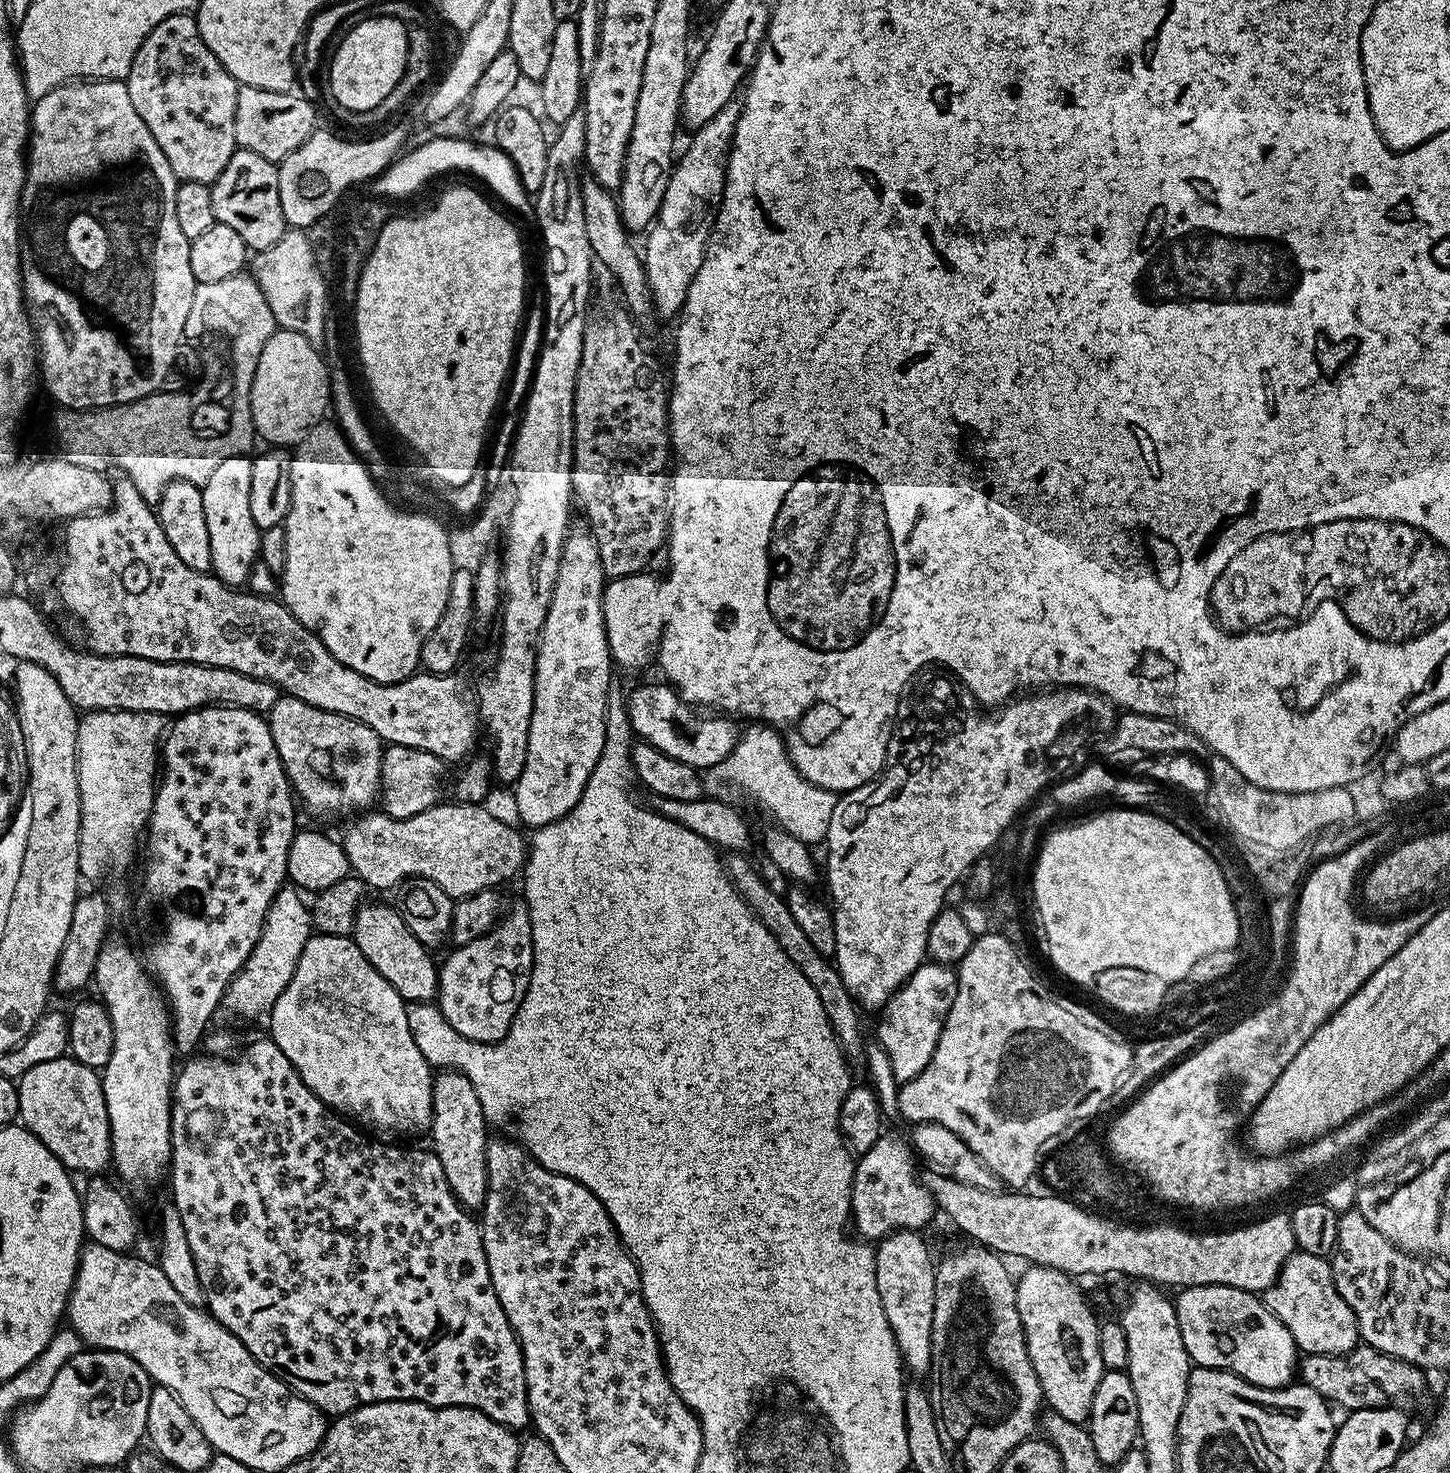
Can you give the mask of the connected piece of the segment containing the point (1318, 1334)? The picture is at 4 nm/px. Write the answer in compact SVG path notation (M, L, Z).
M1299 1250L1289 1256L1269 1288L1262 1293L1264 1304L1290 1330L1297 1349L1310 1355L1344 1356L1355 1348L1360 1331L1354 1314L1332 1281L1332 1268L1323 1256L1315 1256Z

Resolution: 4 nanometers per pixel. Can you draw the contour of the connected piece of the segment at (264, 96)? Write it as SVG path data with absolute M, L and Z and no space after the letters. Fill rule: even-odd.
M254 86L237 87L238 104L234 114L234 134L241 149L253 151L273 162L287 158L317 127L316 112L318 108L304 96L296 96L295 91L275 92L258 90Z

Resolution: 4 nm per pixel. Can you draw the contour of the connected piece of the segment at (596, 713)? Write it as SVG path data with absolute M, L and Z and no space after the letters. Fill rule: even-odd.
M587 530L569 531L562 546L562 558L558 562L558 578L554 578L554 594L550 598L550 610L546 610L546 622L542 626L540 643L536 645L536 669L534 670L534 710L530 714L530 742L526 742L526 766L518 774L516 812L521 825L529 824L535 830L553 824L562 818L582 798L586 782L604 749L606 738L606 706L608 691L614 683L612 651L604 629L604 586L606 577L598 554L596 539Z

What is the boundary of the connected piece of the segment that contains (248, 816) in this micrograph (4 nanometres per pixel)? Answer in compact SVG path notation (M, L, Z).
M209 706L195 708L193 712L183 713L171 721L166 735L162 740L162 775L158 787L151 797L152 811L146 827L148 836L148 857L144 860L144 881L134 892L134 919L136 932L140 935L140 944L144 947L142 960L147 971L154 977L155 983L162 989L172 1018L172 1043L177 1053L197 1051L196 1043L209 1031L208 1023L212 1016L217 1015L220 999L230 986L233 978L242 970L246 958L254 950L258 938L264 929L264 919L274 902L280 888L285 887L288 880L288 855L290 842L296 836L296 808L292 785L288 783L288 775L284 773L284 763L280 760L278 750L274 746L274 738L270 734L267 719L261 713Z

